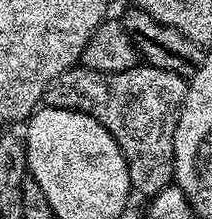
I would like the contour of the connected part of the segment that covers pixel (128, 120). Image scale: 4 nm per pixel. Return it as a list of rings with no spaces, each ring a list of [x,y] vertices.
[[[137,63],[130,71],[103,73],[83,67],[68,69],[46,87],[43,104],[50,109],[73,109],[90,115],[118,143],[126,159],[133,190],[144,199],[173,184],[174,131],[180,108],[188,94],[188,81],[174,71],[162,71],[147,63]]]

